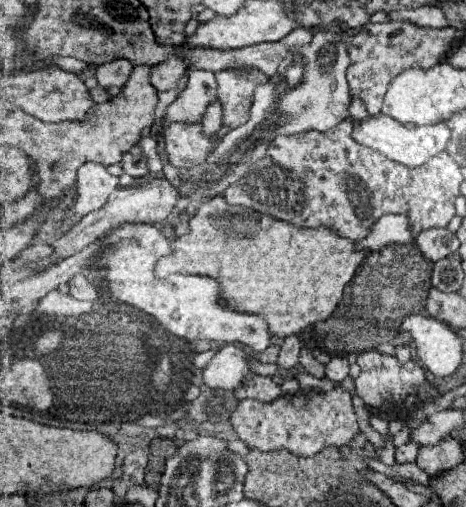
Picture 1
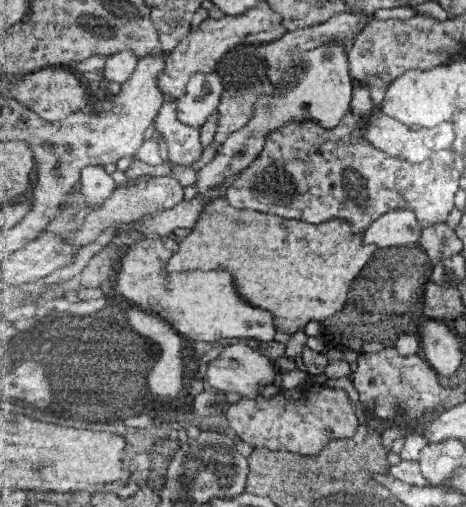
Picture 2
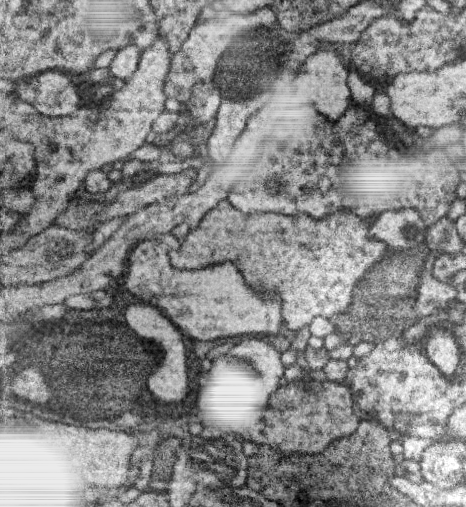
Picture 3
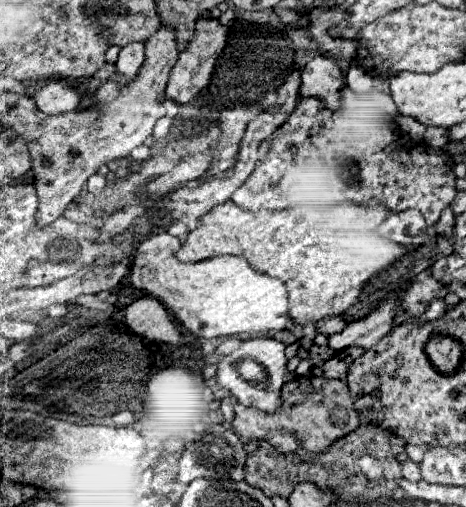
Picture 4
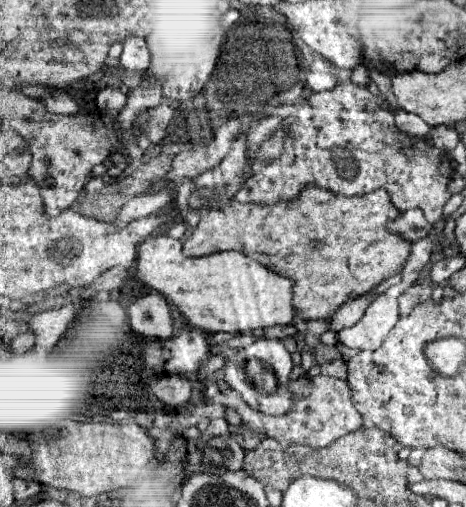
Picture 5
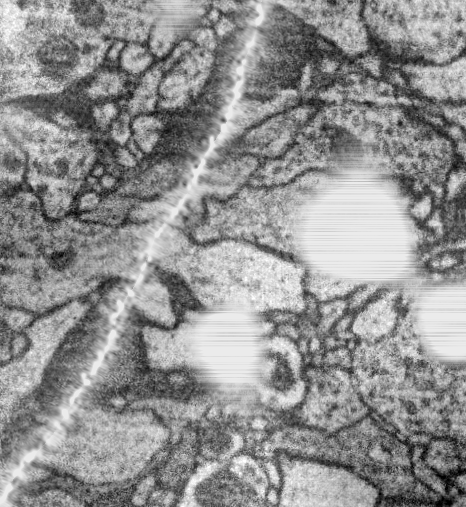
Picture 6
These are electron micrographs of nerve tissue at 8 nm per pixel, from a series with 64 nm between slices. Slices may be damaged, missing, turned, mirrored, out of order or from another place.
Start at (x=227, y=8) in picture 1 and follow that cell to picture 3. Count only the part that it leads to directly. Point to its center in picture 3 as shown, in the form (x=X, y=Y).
(x=241, y=0)

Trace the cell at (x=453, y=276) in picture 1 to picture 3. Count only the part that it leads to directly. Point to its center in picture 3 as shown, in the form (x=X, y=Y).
(x=445, y=268)

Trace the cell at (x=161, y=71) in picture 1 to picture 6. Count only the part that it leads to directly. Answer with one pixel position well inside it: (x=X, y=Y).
(x=182, y=85)

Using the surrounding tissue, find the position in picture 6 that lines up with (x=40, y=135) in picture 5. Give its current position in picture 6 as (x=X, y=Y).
(x=35, y=145)

